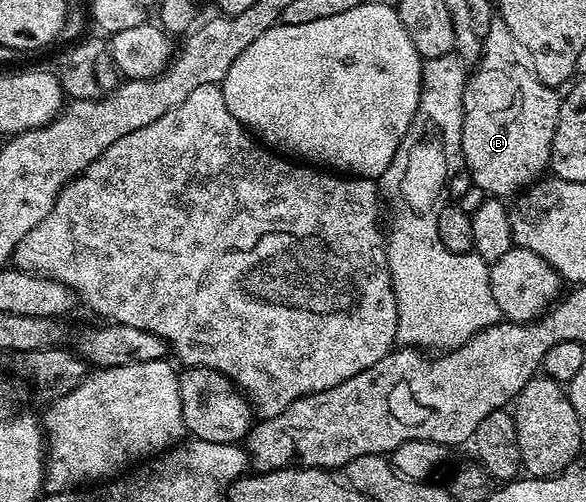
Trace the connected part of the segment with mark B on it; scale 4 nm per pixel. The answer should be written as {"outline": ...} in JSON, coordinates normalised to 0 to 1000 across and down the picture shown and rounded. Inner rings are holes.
{"outline":[[[846,32],[838,44],[836,60],[824,72],[823,82],[823,114],[817,116],[809,141],[797,157],[794,179],[788,185],[788,221],[790,233],[787,237],[787,313],[790,325],[795,323],[794,333],[805,353],[807,369],[819,373],[833,390],[870,394],[884,384],[889,384],[894,376],[899,376],[904,369],[910,369],[927,347],[923,347],[937,333],[937,319],[940,307],[942,271],[947,269],[949,247],[954,235],[954,207],[957,195],[954,195],[951,181],[939,171],[932,171],[922,161],[918,147],[913,143],[913,127],[908,124],[908,112],[903,110],[901,96],[894,88],[887,86],[887,80],[881,76],[865,50],[860,48],[853,32]]]}

